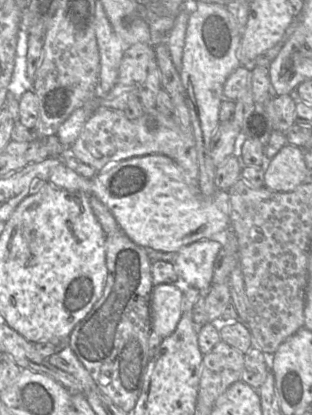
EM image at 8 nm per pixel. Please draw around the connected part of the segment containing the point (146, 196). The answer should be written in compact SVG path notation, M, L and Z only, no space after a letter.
M144 155L113 163L91 179L62 163L51 170L48 182L60 189L80 191L98 198L114 216L120 229L143 248L177 253L196 241L216 239L216 234L230 227L229 193L216 190L213 196L204 196L199 178L194 181L188 177L165 155Z

